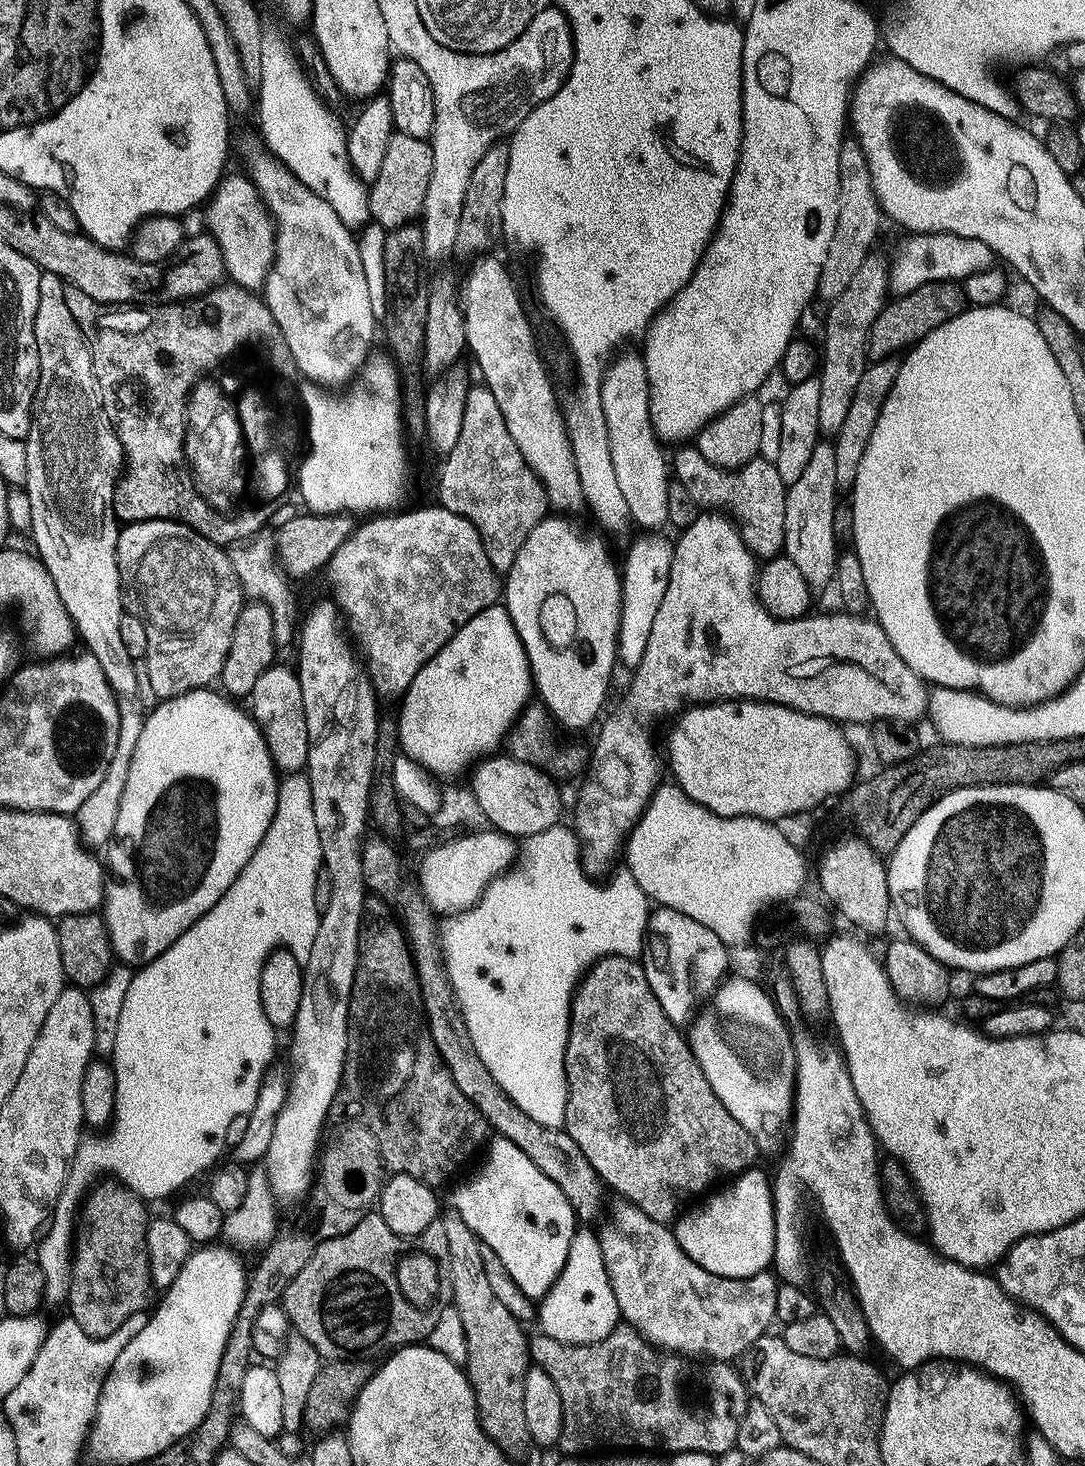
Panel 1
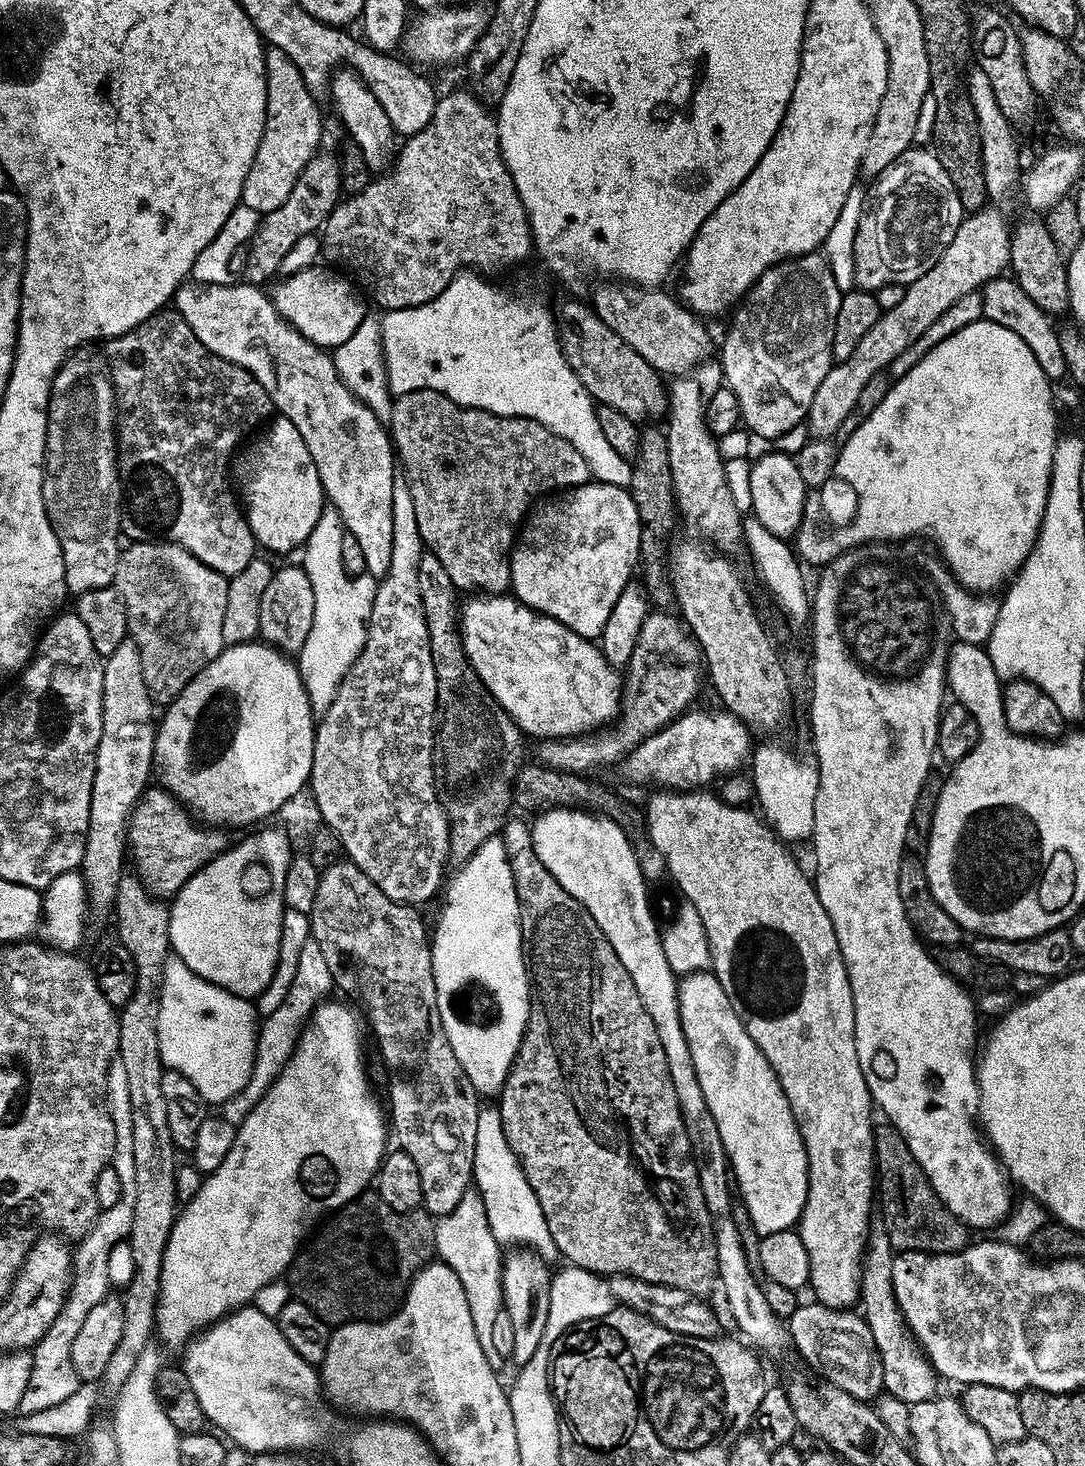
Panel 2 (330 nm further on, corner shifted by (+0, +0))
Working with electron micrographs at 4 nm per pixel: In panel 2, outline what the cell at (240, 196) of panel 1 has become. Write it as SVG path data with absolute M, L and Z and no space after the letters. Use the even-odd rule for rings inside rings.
M313 266L281 279L272 292L273 304L285 321L304 338L325 350L335 350L354 334L368 315L367 301L347 278L336 276L333 269Z

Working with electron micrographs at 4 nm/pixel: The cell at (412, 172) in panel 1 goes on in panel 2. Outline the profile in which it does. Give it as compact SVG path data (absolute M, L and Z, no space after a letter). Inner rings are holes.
M317 151L310 162L306 162L306 166L298 174L298 182L294 182L294 190L290 190L290 198L286 198L286 202L282 202L278 210L270 210L259 217L256 233L246 248L248 257L244 260L243 279L247 283L267 285L267 280L279 273L282 258L293 249L294 242L303 235L315 233L341 199L340 164L330 153L324 151Z

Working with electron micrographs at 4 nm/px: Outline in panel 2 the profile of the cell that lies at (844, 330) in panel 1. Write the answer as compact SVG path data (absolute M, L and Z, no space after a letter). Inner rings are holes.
M924 146L907 148L901 156L894 158L894 162L890 162L890 166L886 166L886 170L882 170L880 176L867 185L861 217L858 218L857 233L854 236L855 287L875 293L876 289L882 286L907 286L922 278L922 274L926 274L926 270L930 270L930 266L934 266L934 262L938 262L942 254L946 254L946 246L954 242L954 233L964 221L965 215L958 190L954 188L954 183L942 168L935 151Z

